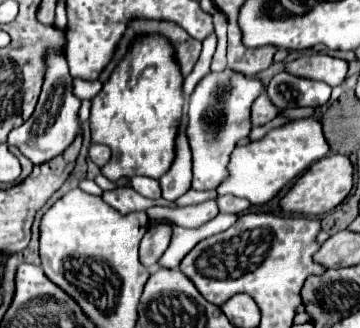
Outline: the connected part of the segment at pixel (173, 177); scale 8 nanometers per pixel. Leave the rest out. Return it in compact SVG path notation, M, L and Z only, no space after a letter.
M180 132L174 166L160 178L162 198L166 202L174 202L176 198L180 198L190 190L190 182L192 182L192 156L186 142L186 134Z

